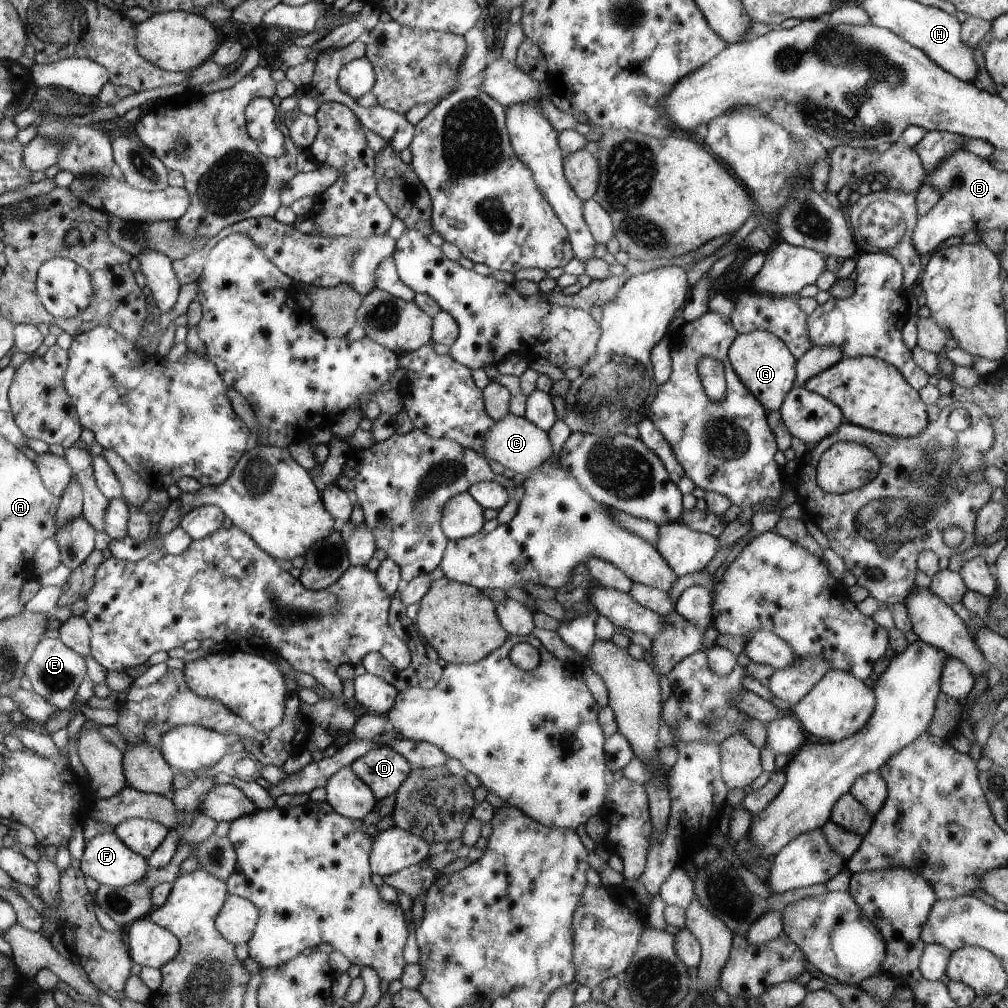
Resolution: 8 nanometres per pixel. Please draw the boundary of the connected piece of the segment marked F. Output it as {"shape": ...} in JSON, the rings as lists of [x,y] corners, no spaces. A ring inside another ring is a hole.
{"shape":[[[112,830],[98,834],[92,840],[88,840],[88,843],[85,844],[80,870],[86,876],[97,880],[101,885],[123,887],[128,886],[128,884],[138,884],[140,880],[146,880],[151,865],[148,864],[146,857],[132,852],[132,849],[128,848]]]}

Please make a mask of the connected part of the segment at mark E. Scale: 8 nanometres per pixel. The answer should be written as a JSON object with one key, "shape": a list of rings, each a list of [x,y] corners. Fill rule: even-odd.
{"shape":[[[54,634],[50,635],[44,640],[38,640],[40,644],[36,646],[35,654],[32,655],[30,662],[26,666],[26,675],[32,684],[33,690],[36,694],[45,698],[54,708],[58,710],[70,710],[77,699],[76,690],[82,684],[84,676],[87,674],[87,658],[78,654],[75,650],[69,649],[60,639],[56,638]]]}

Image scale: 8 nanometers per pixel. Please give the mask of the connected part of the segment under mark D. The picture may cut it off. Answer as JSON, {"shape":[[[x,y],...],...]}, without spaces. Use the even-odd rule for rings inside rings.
{"shape":[[[386,743],[368,750],[364,756],[349,764],[352,772],[371,788],[376,800],[396,794],[410,772],[411,761],[400,752],[397,744]]]}

